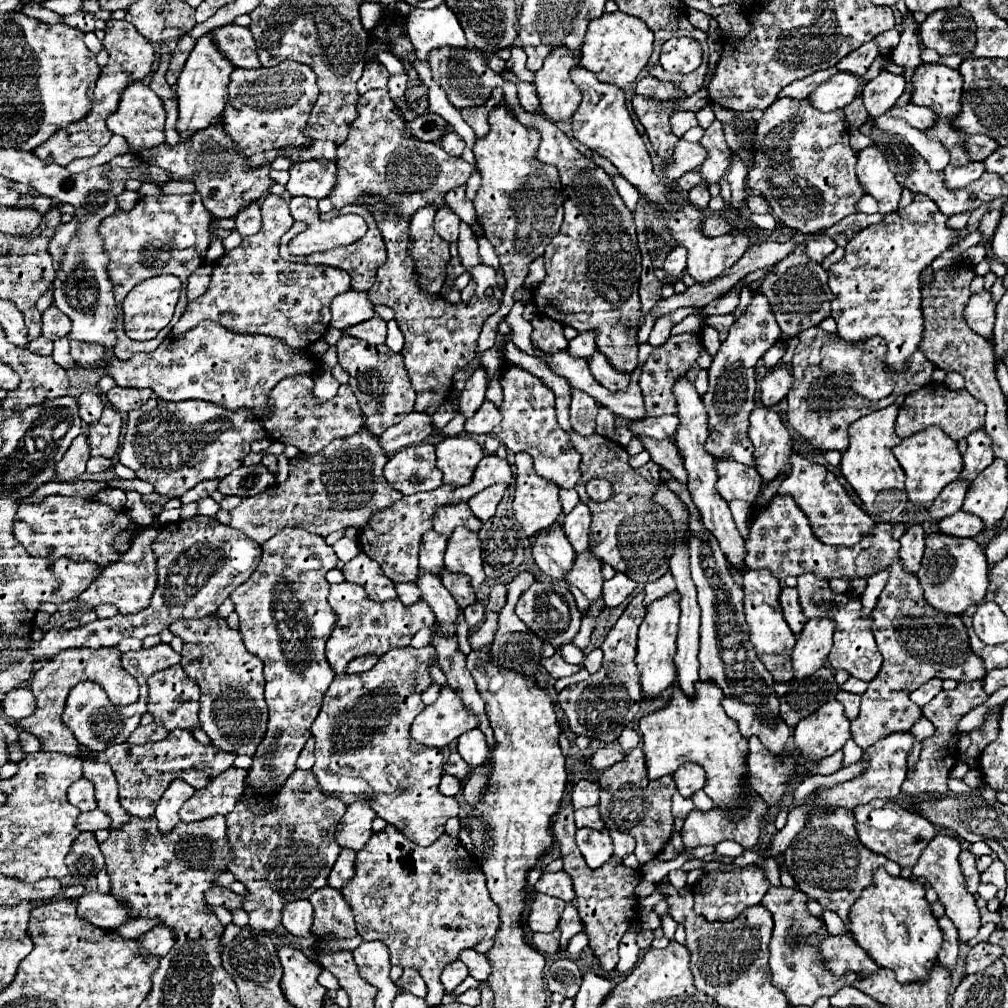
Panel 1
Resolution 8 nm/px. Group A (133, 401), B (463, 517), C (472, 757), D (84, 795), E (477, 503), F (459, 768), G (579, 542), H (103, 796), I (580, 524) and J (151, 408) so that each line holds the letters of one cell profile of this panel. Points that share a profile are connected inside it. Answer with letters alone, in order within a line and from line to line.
A
B
C
D
E
F
G I
H
J

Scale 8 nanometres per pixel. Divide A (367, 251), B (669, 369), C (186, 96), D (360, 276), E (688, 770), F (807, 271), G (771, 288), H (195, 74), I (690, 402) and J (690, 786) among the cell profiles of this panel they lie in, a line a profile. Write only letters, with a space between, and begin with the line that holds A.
A D
B
C H
E J
F G
I

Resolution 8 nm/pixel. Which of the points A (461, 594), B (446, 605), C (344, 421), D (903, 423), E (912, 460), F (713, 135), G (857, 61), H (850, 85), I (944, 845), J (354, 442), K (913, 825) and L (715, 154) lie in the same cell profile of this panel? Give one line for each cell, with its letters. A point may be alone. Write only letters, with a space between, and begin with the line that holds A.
A
B
C
D
E
F L
G
H
I
J
K

